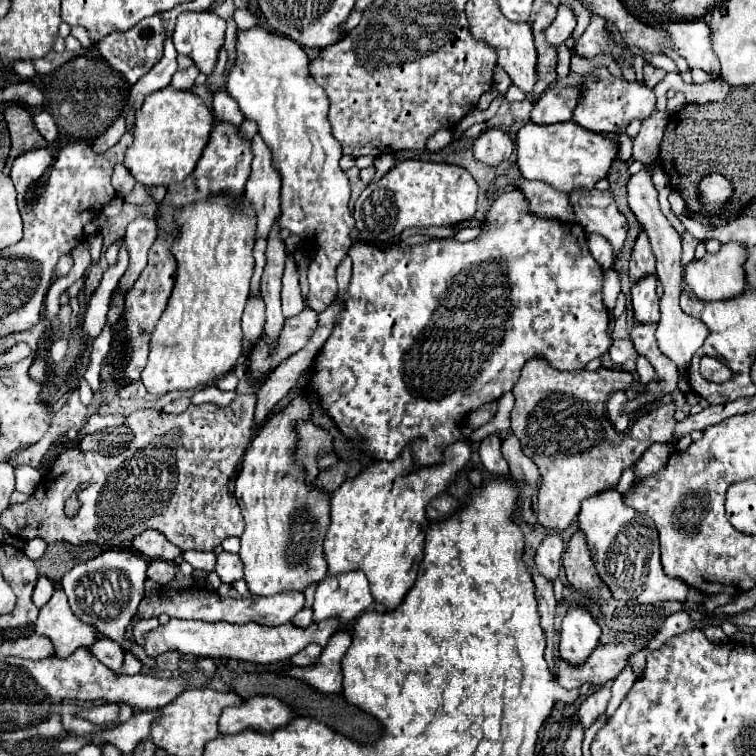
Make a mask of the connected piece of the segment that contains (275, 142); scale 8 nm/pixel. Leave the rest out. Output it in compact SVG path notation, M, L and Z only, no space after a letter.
M250 27L246 31L236 31L236 59L228 73L226 89L238 101L240 111L244 117L254 119L258 123L262 139L272 149L274 167L282 175L282 215L280 227L288 229L290 233L302 235L306 239L316 241L316 249L310 253L310 267L308 267L308 281L310 293L306 297L308 307L320 313L328 305L334 303L338 289L336 289L336 267L346 257L352 239L350 231L354 229L354 217L348 209L350 199L350 183L346 173L340 169L338 161L342 157L340 143L332 137L330 121L328 121L328 97L320 85L312 79L308 71L308 57L298 43L292 39L282 37L278 33L268 31L266 27Z

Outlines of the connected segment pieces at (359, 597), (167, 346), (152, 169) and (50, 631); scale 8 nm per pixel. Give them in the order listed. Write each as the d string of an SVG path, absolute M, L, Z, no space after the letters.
M350 571L336 577L326 577L316 589L316 599L312 605L312 621L320 623L324 619L336 617L340 625L354 621L372 603L368 579L360 571Z
M232 195L206 197L182 209L158 205L156 213L162 231L174 235L170 251L174 253L178 271L166 311L162 313L150 337L150 355L142 371L142 383L150 393L164 395L170 391L200 389L214 383L218 377L226 375L236 365L236 359L242 355L240 317L250 293L250 277L254 271L252 247L256 241L256 219L252 219L252 205L248 203L248 199L240 197L236 205L236 197Z
M172 85L150 93L140 111L136 113L134 123L134 141L126 149L124 167L130 175L142 185L170 185L184 181L196 167L214 119L210 107L192 91L178 91Z
M56 589L52 599L40 609L34 631L48 637L54 645L54 657L66 659L82 645L90 645L98 631L82 623L70 609L62 589Z

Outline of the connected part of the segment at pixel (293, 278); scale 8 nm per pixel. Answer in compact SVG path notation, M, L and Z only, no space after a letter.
M290 255L286 259L284 267L284 277L282 277L282 311L286 317L294 317L304 309L304 299L300 295L300 285L298 285L298 271L296 271L296 261Z

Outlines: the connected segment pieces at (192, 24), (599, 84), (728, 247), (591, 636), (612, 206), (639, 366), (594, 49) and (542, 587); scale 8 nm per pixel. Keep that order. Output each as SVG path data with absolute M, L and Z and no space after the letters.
M212 11L180 13L172 41L178 53L188 55L200 73L210 75L216 67L218 51L224 45L226 21Z
M596 67L590 73L596 81L580 85L580 101L572 111L572 121L588 131L596 133L616 133L622 123L630 123L632 119L644 121L650 113L654 113L656 97L652 89L648 89L640 81L626 81L618 79L608 73L606 67Z
M726 243L718 253L706 253L706 261L692 261L684 271L684 281L692 289L692 293L702 301L716 301L716 299L730 299L744 293L746 287L746 275L744 275L744 263L746 263L746 245L742 243Z
M570 607L560 629L560 657L570 665L582 665L598 645L602 631L584 607Z
M582 189L582 191L570 191L568 197L574 211L574 221L582 225L584 231L606 237L612 243L614 253L618 255L624 245L628 225L626 217L618 211L612 193L598 189L592 191Z
M642 355L636 357L636 375L638 375L638 383L640 385L646 385L646 383L650 383L654 379L652 365Z
M592 17L590 19L590 25L588 29L584 31L584 35L576 41L576 47L574 47L576 53L584 55L586 59L592 59L594 55L598 53L608 53L608 55L622 55L624 61L632 67L632 55L630 53L622 53L620 47L612 41L612 37L606 33L604 29L604 19L600 17Z
M538 571L532 573L534 577L534 585L536 585L536 601L538 601L538 613L540 613L540 627L546 635L546 653L544 659L548 663L548 667L552 669L552 675L556 677L556 667L554 667L554 659L556 659L556 627L554 627L554 617L556 617L556 599L554 599L554 591L552 591L552 583L542 577Z

